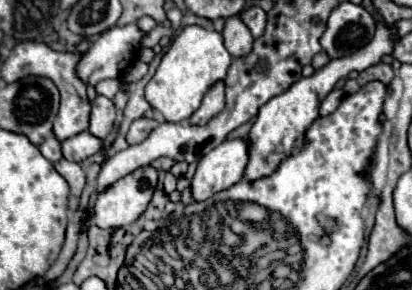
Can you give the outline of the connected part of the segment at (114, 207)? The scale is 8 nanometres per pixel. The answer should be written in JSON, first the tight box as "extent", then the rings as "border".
{"extent":[94,167,158,229],"border":[[[140,167],[106,187],[94,205],[94,223],[102,229],[124,227],[134,223],[148,207],[158,183],[156,169]]]}

